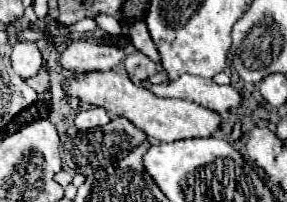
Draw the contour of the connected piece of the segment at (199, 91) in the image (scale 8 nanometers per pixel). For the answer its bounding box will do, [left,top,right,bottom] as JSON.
[144,74,242,112]

